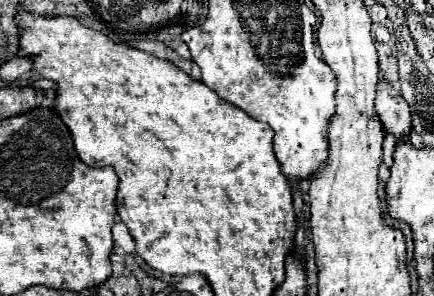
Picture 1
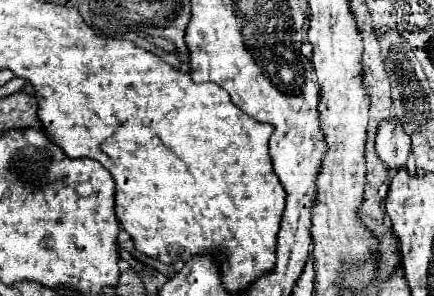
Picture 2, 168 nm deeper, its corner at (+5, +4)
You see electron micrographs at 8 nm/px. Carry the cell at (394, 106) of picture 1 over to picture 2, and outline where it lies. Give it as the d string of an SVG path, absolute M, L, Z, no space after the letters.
M384 120L376 136L376 154L388 170L406 168L410 154L410 136L396 120Z

